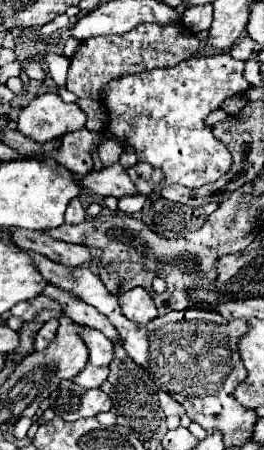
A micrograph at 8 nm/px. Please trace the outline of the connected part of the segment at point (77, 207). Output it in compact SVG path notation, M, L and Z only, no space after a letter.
M73 199L65 211L65 223L69 225L77 225L77 223L83 223L85 221L85 209L81 205L81 201Z

